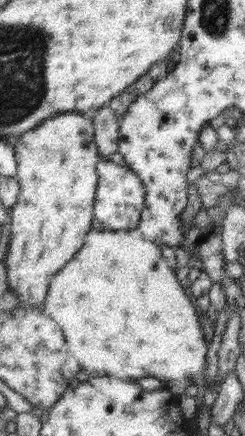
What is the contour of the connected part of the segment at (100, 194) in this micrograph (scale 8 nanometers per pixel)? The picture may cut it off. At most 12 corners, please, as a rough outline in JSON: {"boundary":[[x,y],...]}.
{"boundary":[[102,156],[95,219],[137,228],[146,206],[139,176]]}

